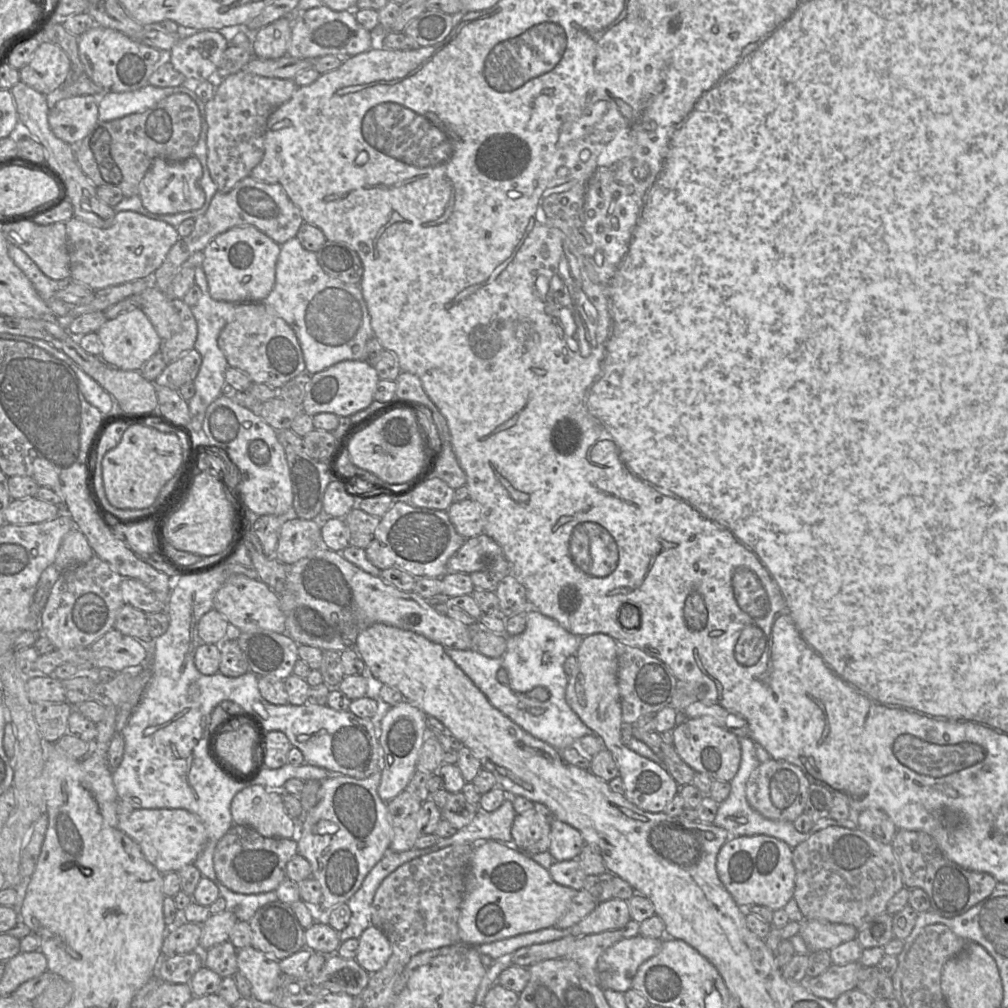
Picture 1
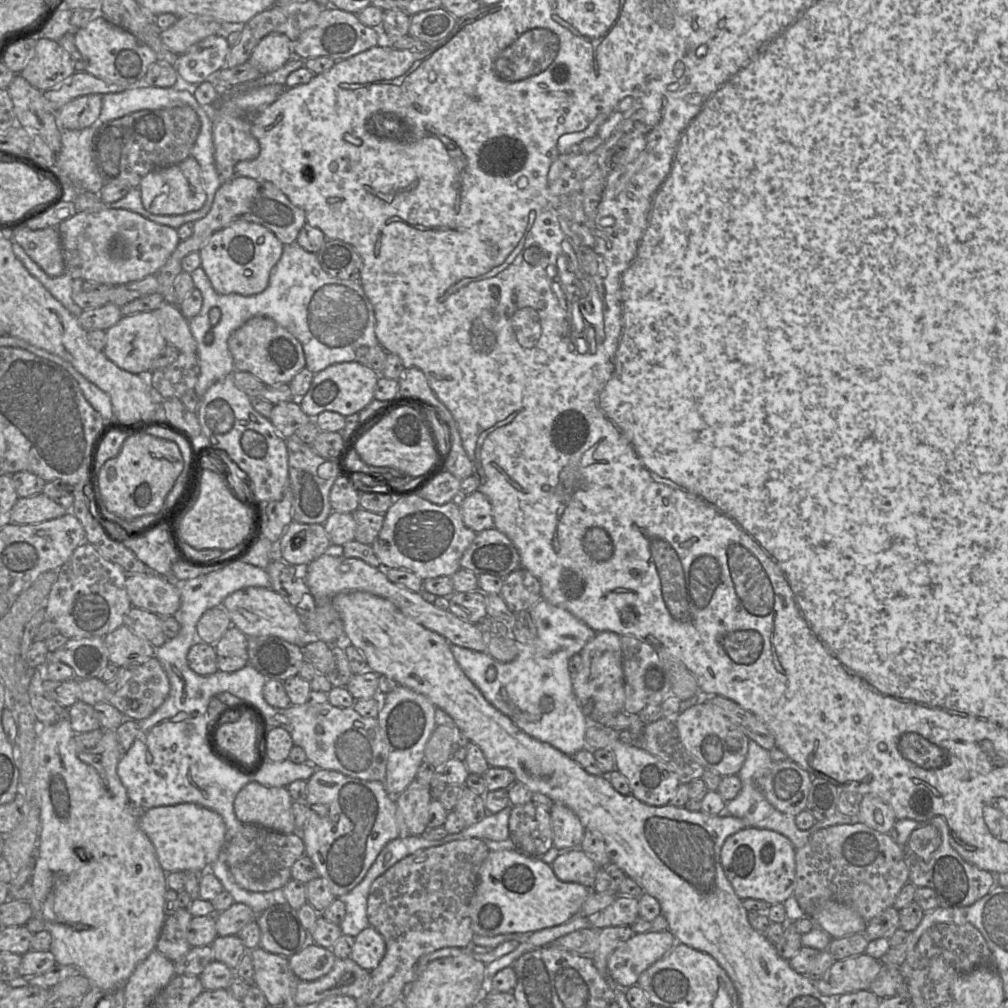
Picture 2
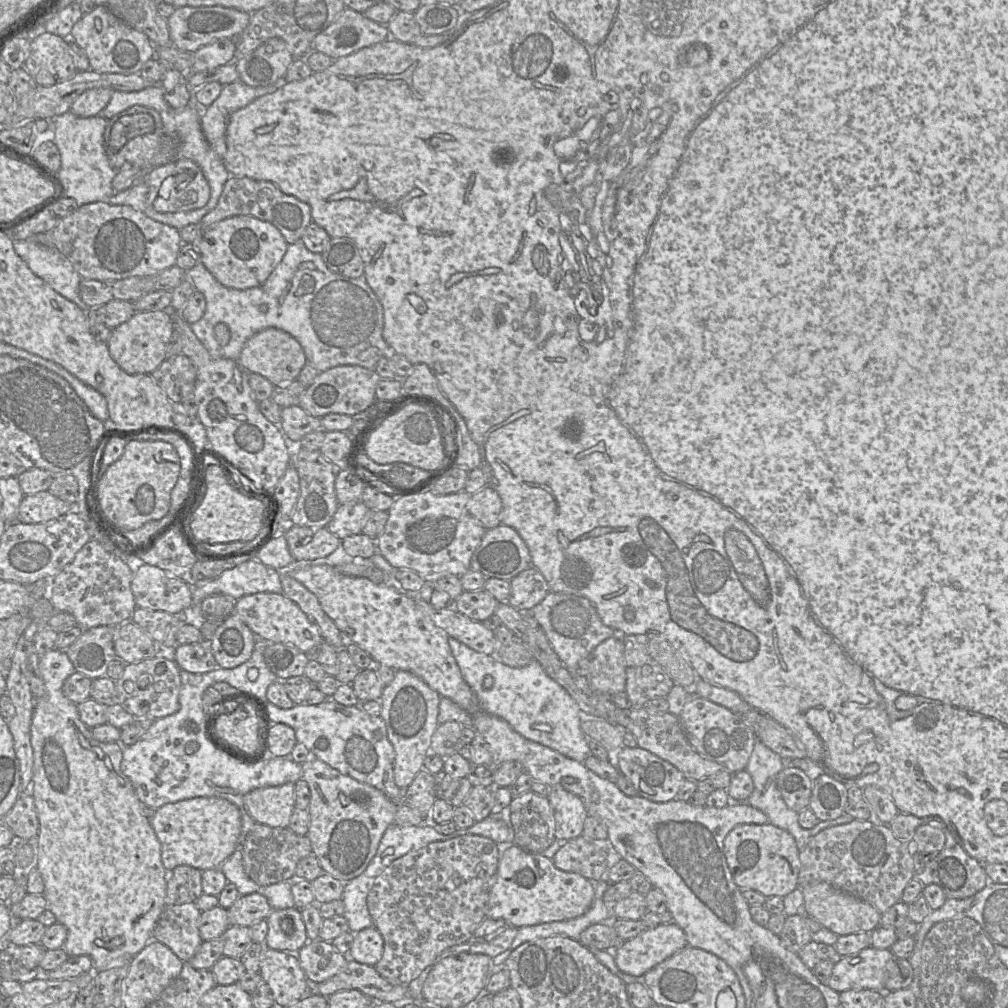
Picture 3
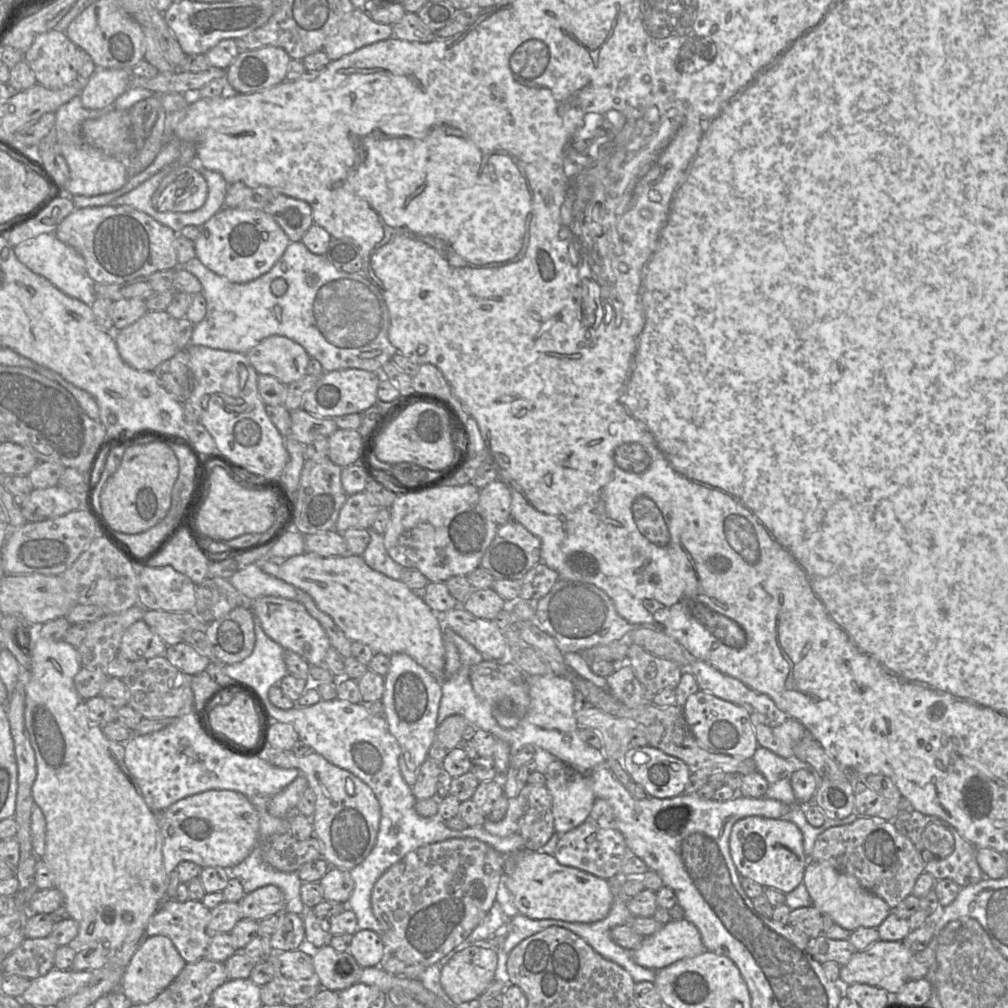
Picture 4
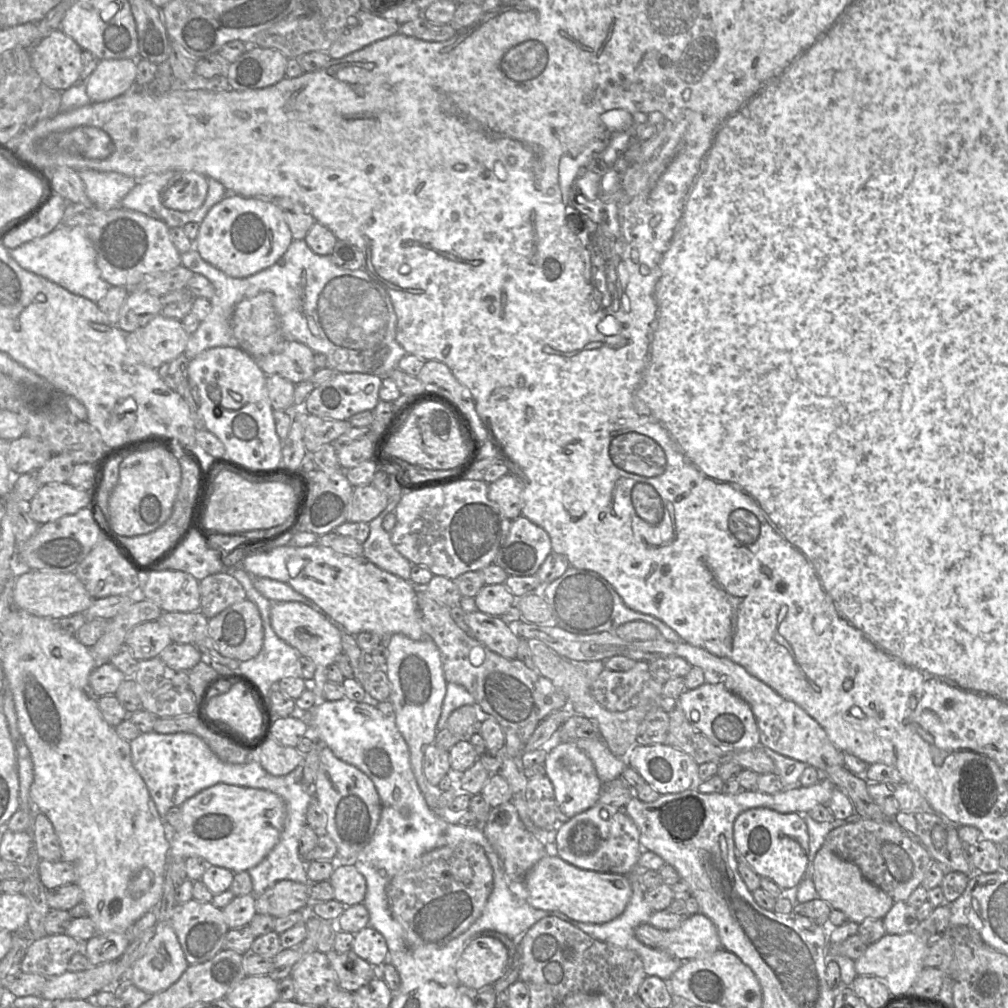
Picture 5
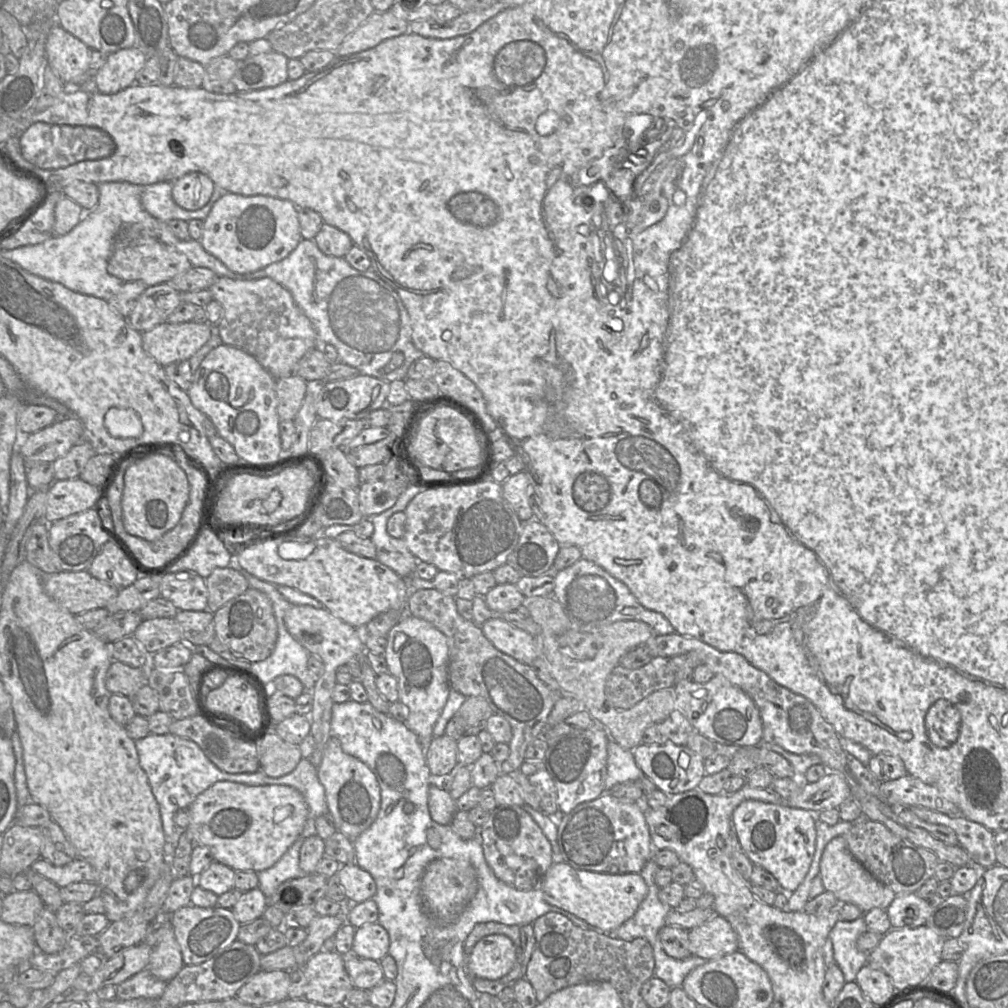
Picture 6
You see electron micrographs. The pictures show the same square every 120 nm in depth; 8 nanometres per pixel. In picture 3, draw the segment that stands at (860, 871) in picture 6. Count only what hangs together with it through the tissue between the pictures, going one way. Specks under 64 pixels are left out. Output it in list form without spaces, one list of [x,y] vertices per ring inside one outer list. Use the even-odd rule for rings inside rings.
[[[826,882],[808,885],[803,889],[806,915],[817,920],[824,928],[838,936],[867,932],[880,925],[882,914],[871,904],[835,889]]]

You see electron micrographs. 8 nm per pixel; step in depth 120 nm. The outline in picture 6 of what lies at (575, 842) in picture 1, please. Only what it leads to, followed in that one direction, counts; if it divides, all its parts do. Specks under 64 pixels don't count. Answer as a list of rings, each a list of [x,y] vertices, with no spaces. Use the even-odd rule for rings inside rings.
[[[593,722],[586,729],[574,729],[568,734],[546,741],[548,748],[543,759],[544,769],[556,786],[558,809],[564,814],[606,793],[609,739],[607,730],[601,724]]]

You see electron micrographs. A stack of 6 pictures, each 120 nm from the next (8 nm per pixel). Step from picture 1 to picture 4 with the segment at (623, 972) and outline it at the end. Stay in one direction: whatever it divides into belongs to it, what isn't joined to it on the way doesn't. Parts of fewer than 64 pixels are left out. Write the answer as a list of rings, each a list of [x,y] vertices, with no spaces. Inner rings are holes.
[[[683,918],[664,924],[659,931],[645,937],[641,945],[630,952],[637,965],[660,970],[706,951],[697,927]]]

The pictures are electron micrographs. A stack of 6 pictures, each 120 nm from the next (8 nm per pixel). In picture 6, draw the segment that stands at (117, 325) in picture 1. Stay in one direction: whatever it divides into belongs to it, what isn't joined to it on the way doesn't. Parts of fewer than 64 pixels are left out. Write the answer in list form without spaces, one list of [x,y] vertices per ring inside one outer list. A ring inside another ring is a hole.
[[[165,321],[142,333],[142,346],[146,353],[165,367],[181,360],[189,360],[211,337],[208,322]]]

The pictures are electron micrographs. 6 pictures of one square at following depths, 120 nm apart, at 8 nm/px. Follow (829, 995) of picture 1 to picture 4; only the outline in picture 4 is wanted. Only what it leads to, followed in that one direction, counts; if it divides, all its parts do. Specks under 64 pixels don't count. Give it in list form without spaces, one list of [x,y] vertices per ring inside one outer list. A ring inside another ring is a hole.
[[[878,940],[863,951],[857,951],[846,965],[840,968],[840,981],[844,986],[851,984],[867,984],[882,988],[888,993],[897,994],[908,982],[908,965],[913,952],[903,941]]]

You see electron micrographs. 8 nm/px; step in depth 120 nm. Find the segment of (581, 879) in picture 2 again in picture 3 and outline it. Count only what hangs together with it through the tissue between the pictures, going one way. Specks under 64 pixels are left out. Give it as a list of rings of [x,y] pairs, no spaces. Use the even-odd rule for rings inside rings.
[[[582,835],[566,841],[553,858],[554,865],[565,872],[580,874],[597,882],[622,857],[607,839],[587,839]]]

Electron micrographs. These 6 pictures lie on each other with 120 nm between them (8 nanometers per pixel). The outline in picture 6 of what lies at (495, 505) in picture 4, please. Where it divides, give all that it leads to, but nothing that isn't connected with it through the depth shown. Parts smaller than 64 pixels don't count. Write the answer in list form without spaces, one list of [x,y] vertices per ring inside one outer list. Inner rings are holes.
[[[523,470],[499,484],[502,486],[503,498],[520,521],[532,520],[534,514],[532,510],[533,478],[531,475]]]

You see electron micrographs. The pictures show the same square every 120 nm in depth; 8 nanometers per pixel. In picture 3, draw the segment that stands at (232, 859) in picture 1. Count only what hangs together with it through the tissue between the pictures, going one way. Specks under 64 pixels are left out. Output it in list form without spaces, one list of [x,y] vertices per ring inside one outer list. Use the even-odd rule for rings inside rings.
[[[255,823],[248,832],[240,836],[241,854],[246,874],[258,885],[293,881],[298,863],[312,854],[312,846],[307,835],[300,836],[287,828],[274,828]]]

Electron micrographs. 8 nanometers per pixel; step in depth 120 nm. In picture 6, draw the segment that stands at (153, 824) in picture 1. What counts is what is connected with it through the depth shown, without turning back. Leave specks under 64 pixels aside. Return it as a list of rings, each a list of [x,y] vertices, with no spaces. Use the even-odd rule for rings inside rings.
[[[218,781],[200,793],[190,804],[190,823],[185,829],[193,844],[208,846],[215,861],[234,871],[255,871],[272,867],[301,835],[308,818],[308,804],[304,796],[287,785],[248,785],[232,781]]]

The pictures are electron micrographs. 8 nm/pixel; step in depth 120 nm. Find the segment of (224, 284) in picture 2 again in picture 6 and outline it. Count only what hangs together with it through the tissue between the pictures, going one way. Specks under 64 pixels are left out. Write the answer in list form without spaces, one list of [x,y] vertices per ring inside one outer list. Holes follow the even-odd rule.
[[[225,193],[213,204],[203,221],[198,241],[205,251],[231,271],[250,273],[282,260],[301,239],[297,207],[290,200]]]

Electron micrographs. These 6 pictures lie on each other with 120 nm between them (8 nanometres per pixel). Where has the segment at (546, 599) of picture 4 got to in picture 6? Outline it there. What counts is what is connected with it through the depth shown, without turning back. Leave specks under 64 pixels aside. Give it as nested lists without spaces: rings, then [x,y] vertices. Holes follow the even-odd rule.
[[[584,558],[554,573],[554,589],[551,595],[560,603],[575,631],[598,631],[601,627],[617,621],[633,620],[647,623],[654,635],[675,632],[663,614],[642,606],[623,582],[596,563]]]

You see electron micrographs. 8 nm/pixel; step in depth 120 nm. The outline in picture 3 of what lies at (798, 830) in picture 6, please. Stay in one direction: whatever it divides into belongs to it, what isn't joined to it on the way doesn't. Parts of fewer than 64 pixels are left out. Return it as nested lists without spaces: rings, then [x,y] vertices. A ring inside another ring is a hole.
[[[770,823],[736,826],[724,840],[724,855],[740,889],[757,891],[766,898],[784,898],[799,887],[800,859],[796,841],[789,832]]]

